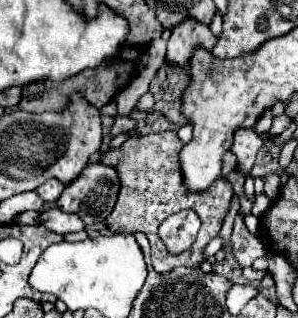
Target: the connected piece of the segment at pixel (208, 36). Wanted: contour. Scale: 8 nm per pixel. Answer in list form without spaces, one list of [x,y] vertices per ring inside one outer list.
[[[187,20],[181,26],[177,26],[167,42],[167,62],[189,70],[189,60],[193,56],[195,48],[211,50],[215,46],[217,38],[211,34],[211,30],[205,24],[197,24],[195,20]]]

